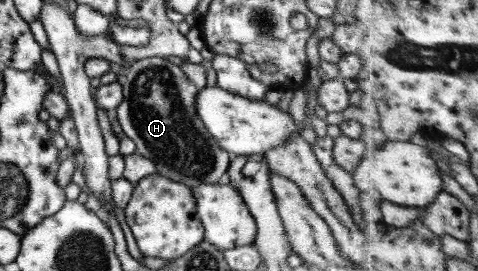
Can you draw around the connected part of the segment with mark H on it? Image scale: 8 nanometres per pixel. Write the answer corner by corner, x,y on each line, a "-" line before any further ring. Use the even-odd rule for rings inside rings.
162,57
137,59
124,69
120,86
122,101
112,115
117,119
121,132
134,142
135,151
153,162
157,175
189,188
203,182
224,180
230,162
228,153
217,146
199,120
196,112
197,88
179,65

